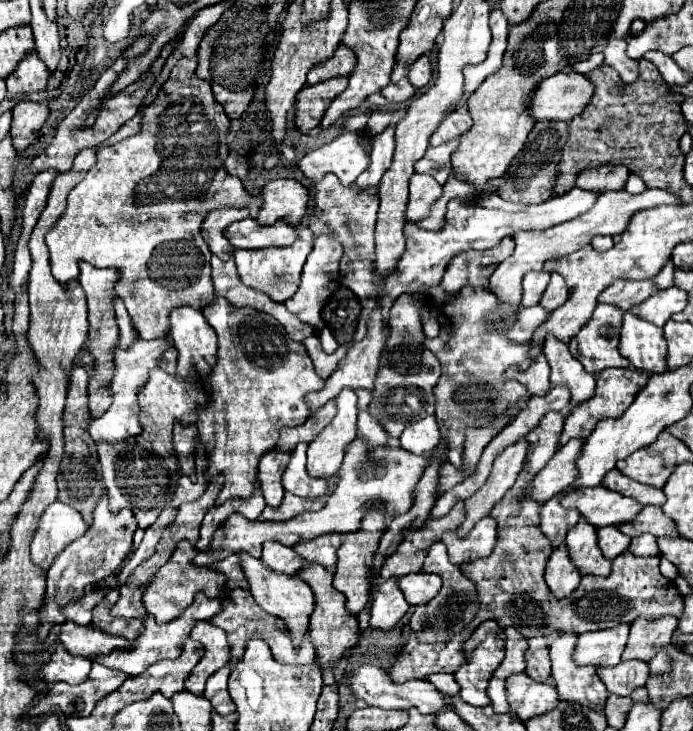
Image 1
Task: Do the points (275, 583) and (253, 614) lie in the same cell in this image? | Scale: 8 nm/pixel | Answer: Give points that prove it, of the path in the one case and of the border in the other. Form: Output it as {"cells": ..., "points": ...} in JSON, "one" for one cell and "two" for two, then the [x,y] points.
{"cells":"two","points":[[249,590],[254,600],[268,614],[273,614],[284,620],[287,631],[291,632],[295,645],[301,645],[301,639],[309,631]]}

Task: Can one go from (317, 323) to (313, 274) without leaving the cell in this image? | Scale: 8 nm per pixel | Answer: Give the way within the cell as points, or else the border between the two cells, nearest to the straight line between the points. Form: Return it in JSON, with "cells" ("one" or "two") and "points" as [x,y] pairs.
{"cells":"one","points":[[312,299]]}

